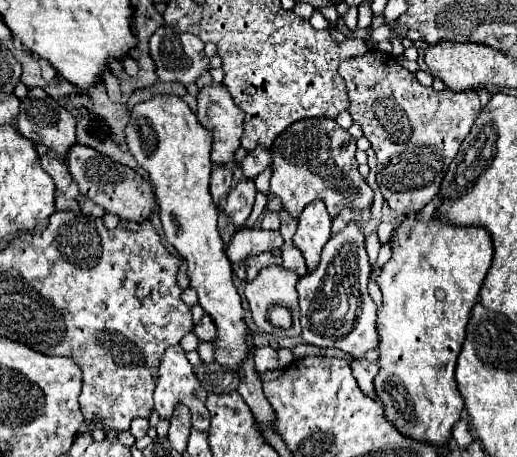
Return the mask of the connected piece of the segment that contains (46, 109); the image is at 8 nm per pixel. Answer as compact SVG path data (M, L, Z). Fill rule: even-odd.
M41 87L29 89L29 95L21 101L17 129L23 137L49 147L51 153L57 155L61 161L65 161L67 151L75 143L75 117L67 109L63 109L55 99L51 99Z

